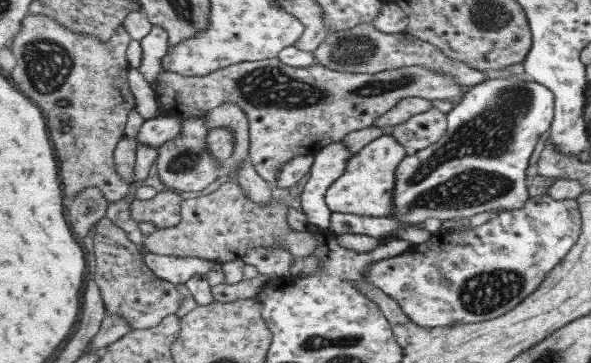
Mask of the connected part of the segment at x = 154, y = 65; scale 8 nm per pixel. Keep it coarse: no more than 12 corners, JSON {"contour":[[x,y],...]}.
{"contour":[[154,26],[140,45],[138,70],[157,93],[171,50],[169,31]]}

